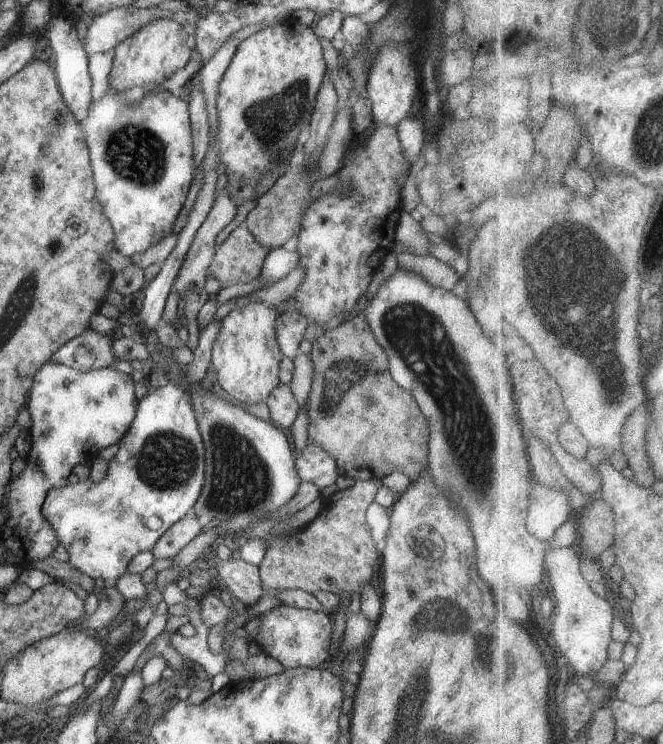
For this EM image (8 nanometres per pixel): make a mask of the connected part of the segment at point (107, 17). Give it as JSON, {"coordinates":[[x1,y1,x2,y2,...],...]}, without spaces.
{"coordinates":[[133,7,112,8,101,16,96,16,92,24,86,28,84,44,87,55,104,52,114,52,116,46,132,36,148,22,156,18,174,18,174,12,161,10,160,8,138,9]]}

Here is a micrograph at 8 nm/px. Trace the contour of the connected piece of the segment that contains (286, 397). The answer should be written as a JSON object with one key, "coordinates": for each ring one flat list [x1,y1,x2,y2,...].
{"coordinates":[[280,382,276,386,266,400,266,405,270,409,269,422,285,432,290,432,292,423,299,414,300,406,287,382]]}

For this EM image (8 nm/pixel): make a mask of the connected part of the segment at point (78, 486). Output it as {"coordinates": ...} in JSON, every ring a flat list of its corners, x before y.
{"coordinates":[[214,320,200,332,198,346,192,352,194,361,186,366,182,376,186,380,169,380,166,386,150,390,148,395,138,400,134,420,122,436,116,456,108,462,104,478,100,482,88,479,52,488,44,500,43,516,52,526,58,544,66,548,68,564,92,580,103,579,106,588,116,586,116,580,128,572,128,564,138,552,153,551,162,534,172,524,186,517,204,488,205,445,194,415,190,390,207,374,212,346,216,342,216,334,220,332,220,322,222,320]]}

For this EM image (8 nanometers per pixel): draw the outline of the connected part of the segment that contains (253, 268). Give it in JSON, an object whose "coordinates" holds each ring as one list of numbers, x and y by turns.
{"coordinates":[[244,224,235,228,221,245,216,246,214,258,208,266,208,278,213,277,221,284,222,289,236,284,246,284,259,278,264,260,269,254,270,248,262,246,248,231]]}

